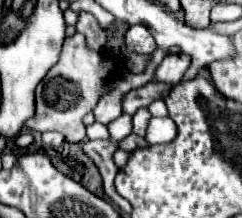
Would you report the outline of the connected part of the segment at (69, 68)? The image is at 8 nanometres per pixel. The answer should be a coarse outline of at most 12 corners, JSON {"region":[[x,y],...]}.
{"region":[[78,32],[36,88],[26,126],[86,138],[82,118],[124,60]]}

